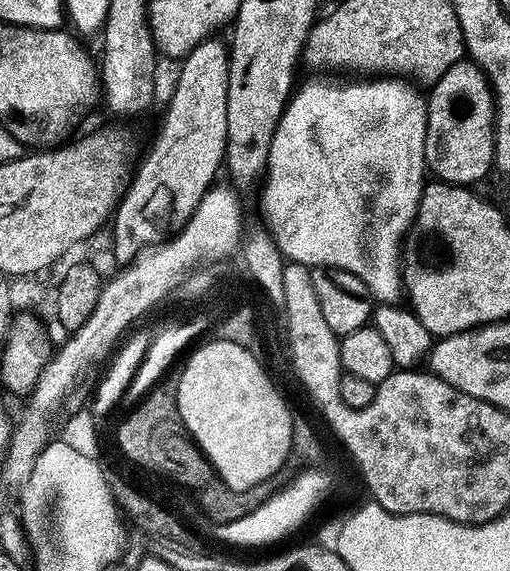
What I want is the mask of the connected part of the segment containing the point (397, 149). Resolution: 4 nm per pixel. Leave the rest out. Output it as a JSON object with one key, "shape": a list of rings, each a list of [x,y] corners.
{"shape":[[[352,78],[349,84],[339,84],[336,80],[312,80],[309,84],[304,84],[295,89],[294,95],[287,101],[287,107],[280,116],[277,123],[276,133],[273,135],[273,144],[270,146],[266,175],[263,177],[262,185],[264,189],[260,192],[260,208],[264,211],[264,220],[268,223],[267,231],[270,233],[277,250],[281,253],[285,261],[293,264],[306,264],[309,268],[341,268],[349,271],[350,274],[357,275],[364,283],[364,288],[370,293],[373,301],[381,305],[395,305],[400,296],[400,291],[405,291],[405,278],[402,275],[402,245],[408,235],[408,230],[412,223],[416,221],[416,211],[420,209],[424,196],[424,176],[426,177],[426,165],[424,162],[424,147],[426,146],[426,134],[428,133],[428,102],[425,93],[415,83],[404,78]]]}

